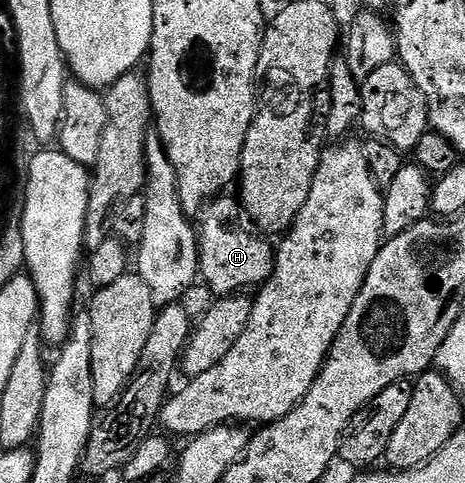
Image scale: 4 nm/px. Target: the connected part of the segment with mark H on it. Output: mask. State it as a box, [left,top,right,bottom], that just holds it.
[198,194,276,298]

